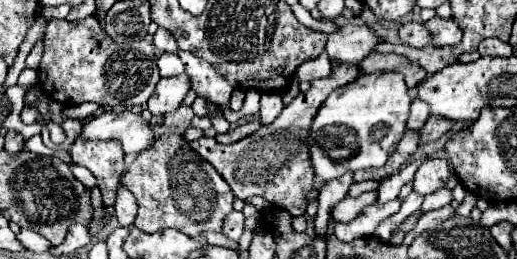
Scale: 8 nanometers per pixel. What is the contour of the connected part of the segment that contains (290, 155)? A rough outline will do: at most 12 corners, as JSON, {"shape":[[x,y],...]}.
{"shape":[[333,63],[271,125],[189,145],[235,197],[303,215],[315,181],[305,145],[331,91],[359,77]]}

